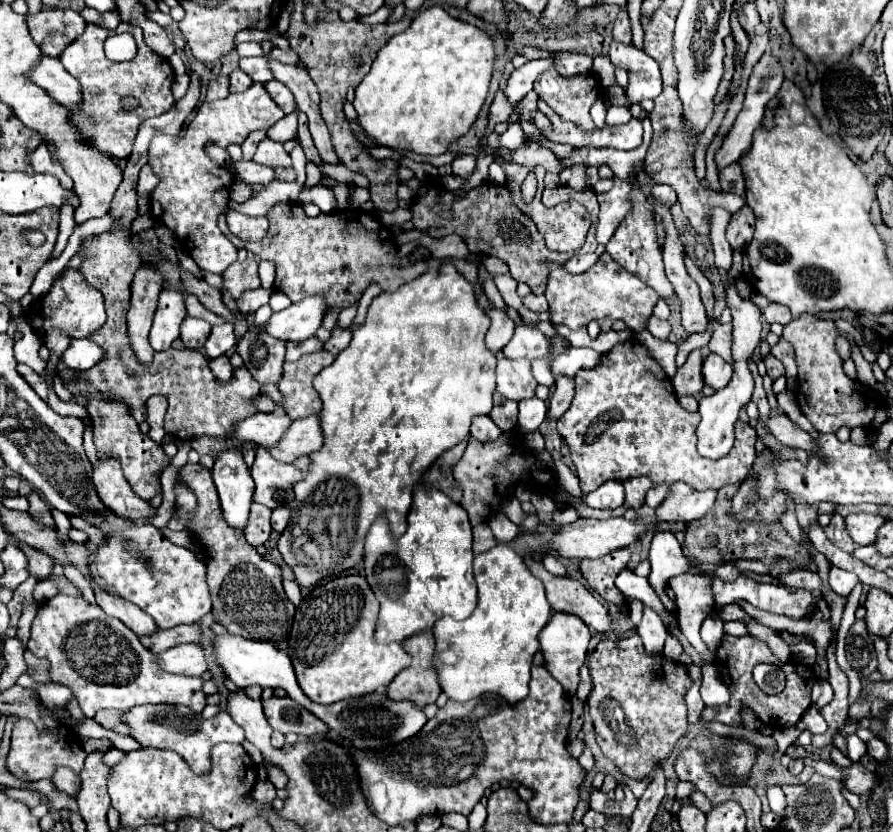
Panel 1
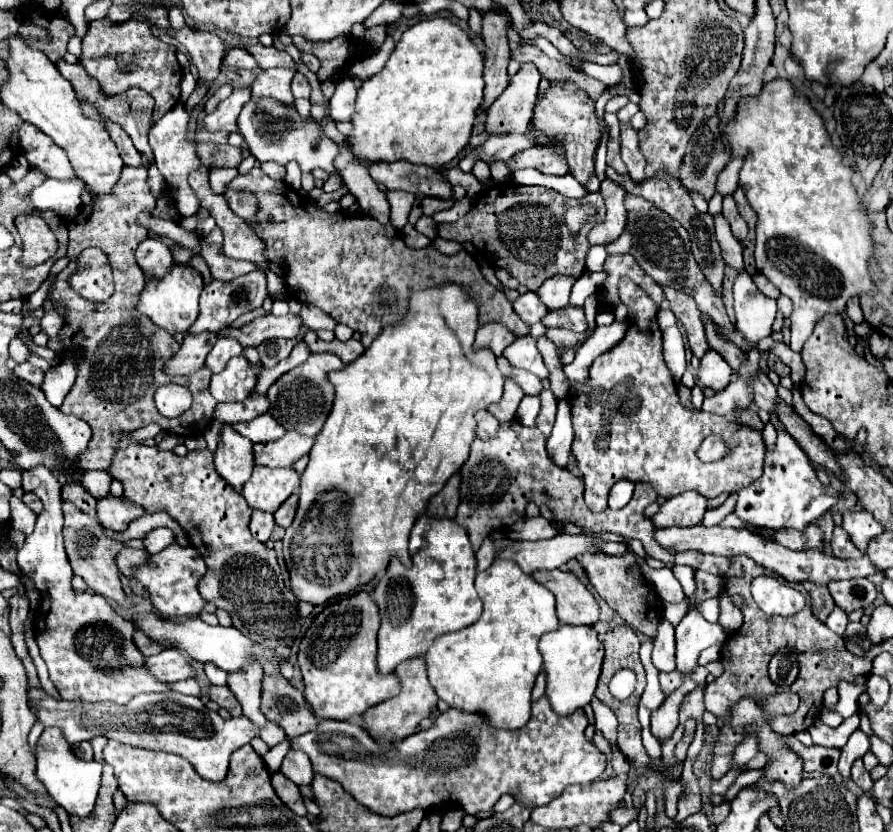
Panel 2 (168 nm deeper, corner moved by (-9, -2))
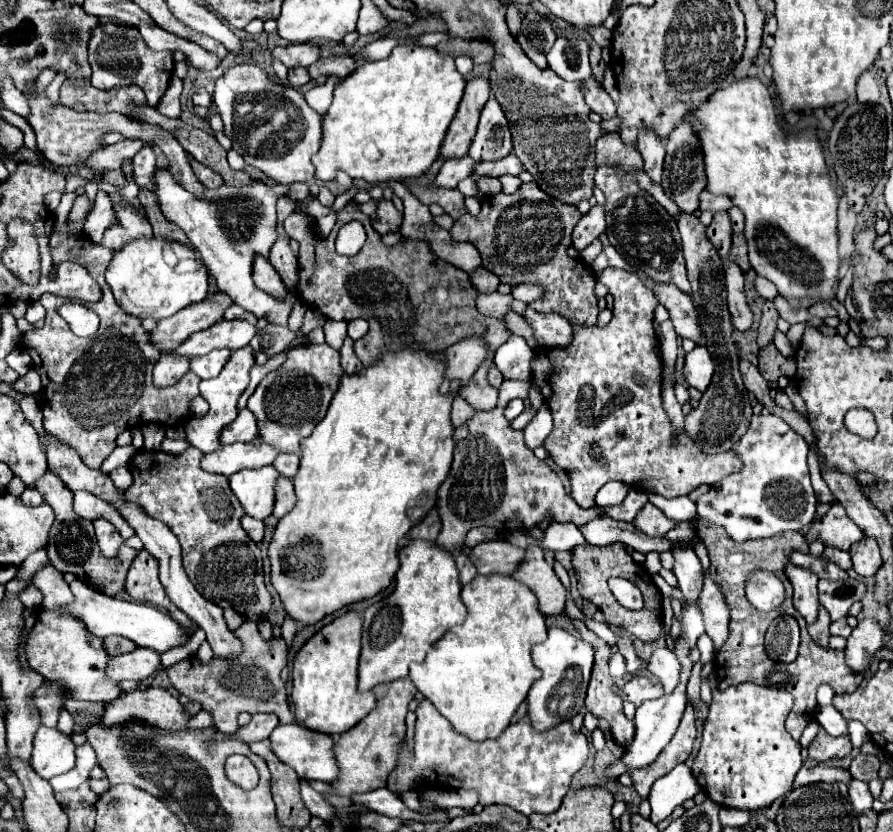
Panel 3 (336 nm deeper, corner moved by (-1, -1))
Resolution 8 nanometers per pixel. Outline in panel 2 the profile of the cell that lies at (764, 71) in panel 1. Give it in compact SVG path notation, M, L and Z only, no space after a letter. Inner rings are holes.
M732 159L726 169L718 175L718 183L716 183L716 193L720 193L722 197L726 195L734 195L734 191L738 189L738 171L742 167L740 159Z

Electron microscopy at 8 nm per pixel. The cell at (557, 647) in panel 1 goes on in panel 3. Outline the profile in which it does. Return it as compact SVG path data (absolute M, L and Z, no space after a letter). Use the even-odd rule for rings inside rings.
M550 628L548 638L532 648L532 658L536 668L542 670L542 676L532 684L528 692L528 716L536 730L548 730L562 720L574 718L582 710L594 664L594 648L564 628ZM568 698L572 698L572 706L570 702L566 702ZM552 700L556 700L556 712L550 710L554 708L550 706Z

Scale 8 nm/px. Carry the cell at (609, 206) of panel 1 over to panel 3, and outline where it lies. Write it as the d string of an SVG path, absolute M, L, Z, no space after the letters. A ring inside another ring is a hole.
M596 204L594 208L590 208L590 212L586 216L582 216L582 220L576 224L574 232L572 232L572 244L574 248L580 252L584 250L588 244L592 244L602 232L606 230L606 214L604 214L604 206Z

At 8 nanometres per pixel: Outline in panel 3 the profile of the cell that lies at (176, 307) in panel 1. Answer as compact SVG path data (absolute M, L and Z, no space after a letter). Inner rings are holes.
M164 238L134 240L122 250L116 250L106 272L106 282L118 306L140 320L168 318L188 304L204 300L208 294L208 270L196 258L194 248Z

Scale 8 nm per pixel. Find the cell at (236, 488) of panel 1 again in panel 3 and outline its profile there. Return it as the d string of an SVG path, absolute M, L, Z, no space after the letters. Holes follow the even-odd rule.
M240 348L236 352L232 352L228 364L222 368L222 372L216 376L216 378L210 378L210 380L202 380L200 382L200 396L210 404L210 410L204 418L190 418L184 426L184 432L186 432L186 440L188 444L192 444L194 448L198 448L200 452L214 452L216 448L220 448L220 432L224 430L224 426L232 424L232 420L238 416L238 408L236 408L236 402L240 398L240 394L246 390L248 386L248 372L254 364L254 354L252 354L252 348Z

